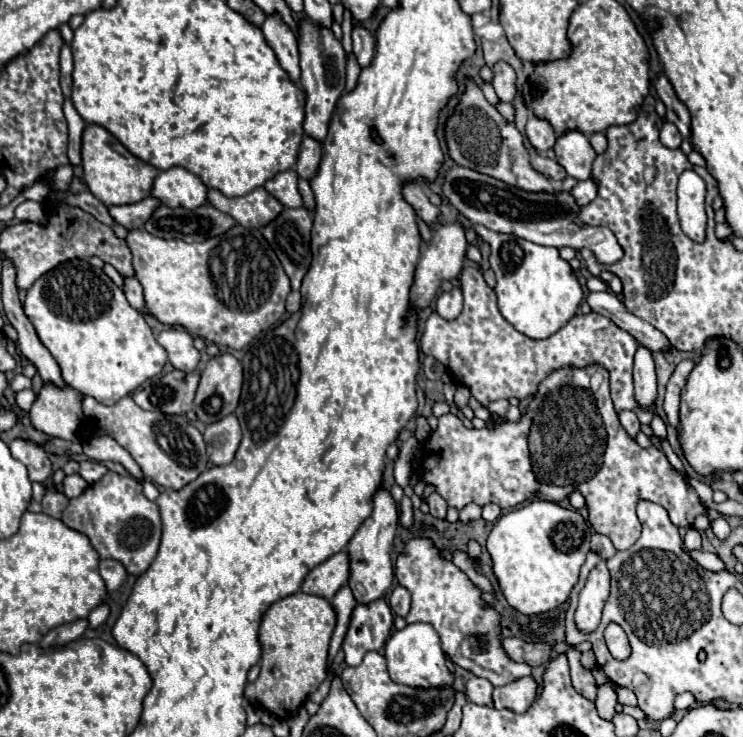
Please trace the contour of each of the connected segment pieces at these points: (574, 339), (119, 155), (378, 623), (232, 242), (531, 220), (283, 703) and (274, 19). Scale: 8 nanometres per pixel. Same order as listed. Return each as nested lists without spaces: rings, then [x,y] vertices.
[[[478,267],[462,271],[460,287],[464,293],[462,313],[452,321],[446,321],[438,313],[432,313],[420,339],[420,351],[438,359],[448,369],[452,381],[458,385],[466,385],[482,407],[488,407],[492,401],[498,399],[528,399],[536,395],[536,387],[552,371],[564,367],[582,369],[596,363],[610,373],[610,393],[616,411],[634,411],[640,423],[651,424],[653,411],[642,409],[634,399],[632,359],[638,341],[624,329],[616,327],[616,323],[612,323],[608,317],[594,311],[590,311],[588,315],[574,315],[560,331],[556,331],[556,335],[540,341],[528,339],[500,315],[496,307],[496,293],[492,287],[488,287]]]
[[[88,125],[82,135],[82,169],[84,169],[84,183],[88,185],[90,193],[98,197],[102,203],[110,205],[126,205],[142,201],[150,195],[152,183],[158,175],[158,169],[132,153],[108,133],[102,125]]]
[[[378,599],[370,605],[356,605],[342,645],[346,665],[356,667],[362,663],[362,657],[368,651],[380,651],[392,633],[392,625],[392,609],[384,599]]]
[[[242,225],[232,227],[226,235],[218,235],[200,243],[186,243],[182,239],[160,239],[148,231],[130,231],[126,237],[128,247],[134,255],[136,279],[144,287],[144,299],[150,315],[160,323],[180,325],[190,335],[208,339],[216,345],[226,345],[230,349],[242,349],[260,331],[278,323],[284,315],[284,301],[290,293],[290,281],[268,241],[258,229],[246,229]]]
[[[454,167],[450,171],[446,171],[442,175],[442,197],[448,199],[470,223],[478,223],[478,225],[484,225],[492,231],[498,231],[498,233],[514,233],[522,239],[528,239],[532,243],[538,243],[538,245],[552,245],[552,247],[572,247],[572,249],[582,249],[582,247],[588,247],[594,251],[596,259],[600,263],[614,263],[622,257],[622,249],[614,237],[614,233],[608,229],[608,227],[580,227],[574,223],[574,217],[580,213],[580,205],[576,205],[576,201],[572,199],[572,195],[568,191],[556,191],[556,193],[530,193],[530,191],[524,191],[524,189],[518,189],[518,187],[512,187],[512,185],[506,185],[490,175],[482,175],[478,171],[472,171],[468,167]]]
[[[298,591],[298,593],[292,593],[292,595],[288,595],[288,597],[278,599],[276,603],[272,603],[272,605],[270,605],[270,609],[264,613],[264,619],[262,619],[262,625],[260,625],[260,643],[262,643],[262,659],[260,659],[260,667],[262,667],[262,671],[260,671],[260,677],[258,677],[252,685],[246,685],[246,697],[248,697],[248,699],[252,699],[252,701],[258,701],[262,707],[266,707],[270,713],[274,713],[274,715],[276,715],[276,717],[280,717],[280,719],[282,719],[282,717],[290,717],[292,713],[296,713],[296,711],[298,711],[298,707],[306,701],[306,697],[308,697],[312,691],[316,691],[316,689],[318,689],[318,685],[326,679],[328,643],[330,643],[330,637],[332,637],[334,625],[336,625],[336,613],[334,613],[334,609],[332,609],[330,601],[326,601],[324,597],[308,595],[308,593]]]
[[[268,15],[262,23],[262,33],[268,45],[274,49],[280,65],[288,71],[292,81],[300,79],[300,65],[298,65],[298,41],[294,31],[280,19],[280,15]]]

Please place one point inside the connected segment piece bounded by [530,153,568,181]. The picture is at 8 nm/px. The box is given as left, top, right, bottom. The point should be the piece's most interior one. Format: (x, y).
(549, 167)

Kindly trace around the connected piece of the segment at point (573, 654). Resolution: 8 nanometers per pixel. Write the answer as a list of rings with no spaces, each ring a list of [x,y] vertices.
[[[570,647],[570,649],[566,651],[568,665],[570,665],[570,675],[572,675],[572,685],[574,685],[574,689],[576,689],[580,695],[584,695],[584,697],[590,699],[590,701],[596,701],[598,685],[596,685],[592,673],[582,667],[580,655],[582,655],[582,653],[580,653],[578,649],[574,649],[574,647]]]

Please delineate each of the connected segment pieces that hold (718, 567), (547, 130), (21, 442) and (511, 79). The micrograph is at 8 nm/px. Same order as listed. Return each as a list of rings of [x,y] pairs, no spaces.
[[[690,551],[690,555],[692,555],[692,559],[694,559],[700,567],[704,567],[706,571],[722,571],[722,569],[724,569],[724,561],[722,561],[718,555],[714,555],[714,553]]]
[[[530,115],[530,117],[528,117],[526,135],[528,135],[530,143],[532,143],[540,153],[546,153],[550,147],[554,147],[556,137],[558,137],[558,135],[552,131],[552,125],[550,125],[546,119],[540,119],[540,117],[536,117],[536,115]]]
[[[14,439],[10,443],[10,451],[18,461],[28,467],[28,475],[32,481],[46,483],[52,477],[52,463],[42,445],[26,439]]]
[[[498,61],[498,63],[492,67],[492,71],[494,71],[494,81],[492,81],[492,85],[494,85],[494,89],[496,89],[496,95],[498,95],[500,101],[504,101],[504,103],[512,103],[512,99],[514,99],[514,95],[516,95],[516,73],[514,73],[514,69],[512,69],[508,63]]]

